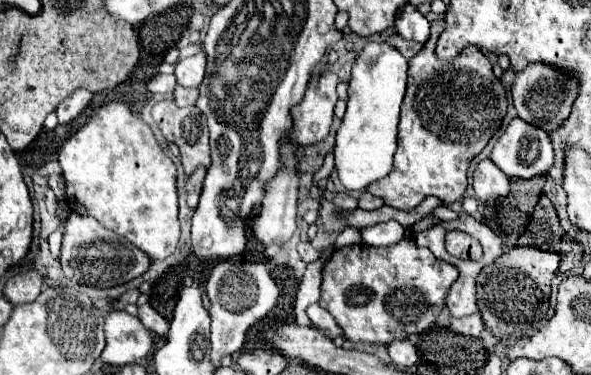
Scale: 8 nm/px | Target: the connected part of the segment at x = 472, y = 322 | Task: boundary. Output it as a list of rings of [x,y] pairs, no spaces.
[[[475,313],[461,319],[452,318],[450,329],[461,335],[485,339],[485,342],[487,341],[488,352],[490,354],[494,353],[497,338],[493,337],[490,333],[487,333],[480,313]]]

